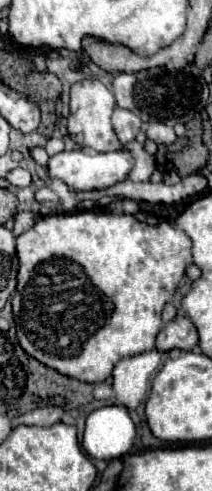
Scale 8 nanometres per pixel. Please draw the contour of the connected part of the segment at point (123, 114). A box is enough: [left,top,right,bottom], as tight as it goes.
[113,106,143,142]

